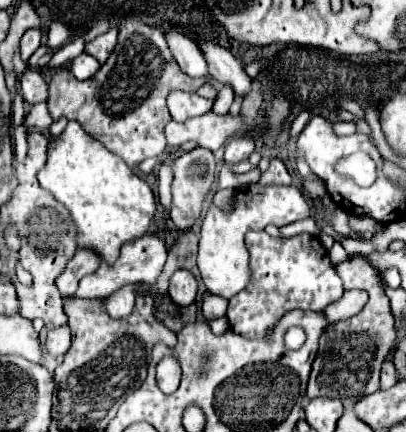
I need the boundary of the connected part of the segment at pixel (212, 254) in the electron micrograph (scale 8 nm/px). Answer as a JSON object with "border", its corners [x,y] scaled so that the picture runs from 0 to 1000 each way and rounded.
{"border":[[[616,426],[581,440],[576,481],[547,491],[532,477],[517,477],[498,514],[493,583],[488,583],[488,625],[498,653],[517,681],[567,694],[611,657],[611,579],[601,569],[601,542],[611,532],[650,532],[655,519],[704,523],[729,509],[764,500],[764,477],[754,472],[744,444],[729,431],[645,431]]]}

